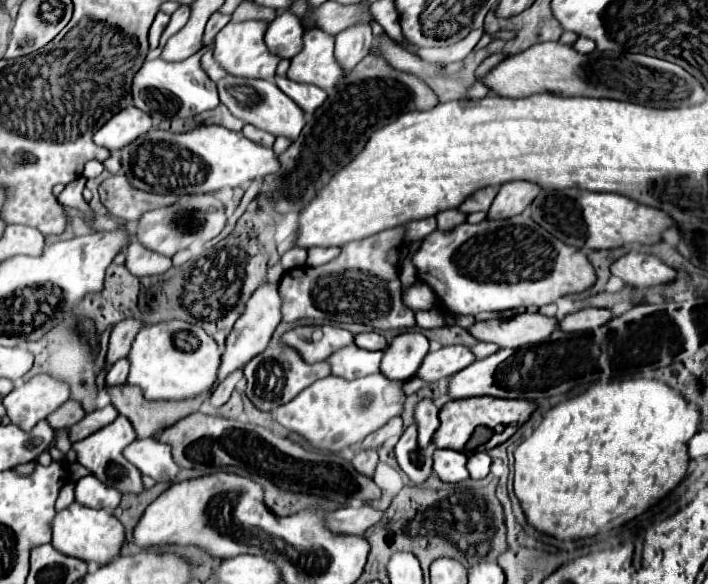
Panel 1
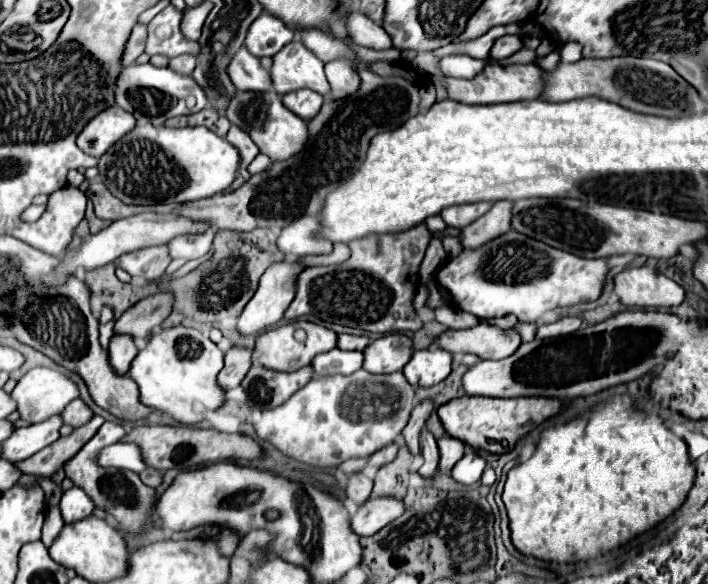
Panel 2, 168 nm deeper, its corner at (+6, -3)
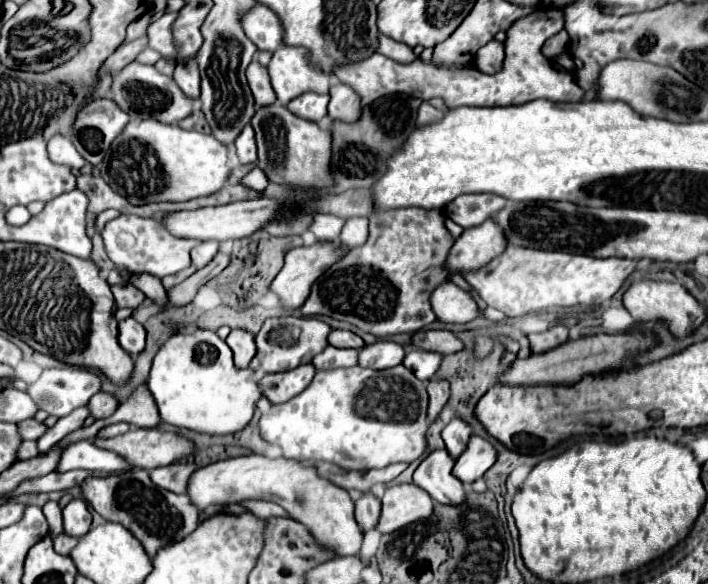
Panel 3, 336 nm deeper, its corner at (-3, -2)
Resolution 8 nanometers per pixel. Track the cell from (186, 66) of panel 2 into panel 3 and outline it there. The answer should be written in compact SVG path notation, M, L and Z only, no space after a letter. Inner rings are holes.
M195 59L177 63L173 79L175 79L175 83L179 85L179 89L187 97L191 97L191 99L199 97L199 69L195 67Z

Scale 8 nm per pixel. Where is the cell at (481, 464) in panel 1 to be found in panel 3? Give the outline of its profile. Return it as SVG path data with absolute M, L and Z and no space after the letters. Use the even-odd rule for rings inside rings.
M471 435L467 449L463 451L463 455L457 459L453 467L453 475L463 483L473 483L475 479L483 477L487 469L493 467L495 461L497 461L495 447L487 439L479 435Z

